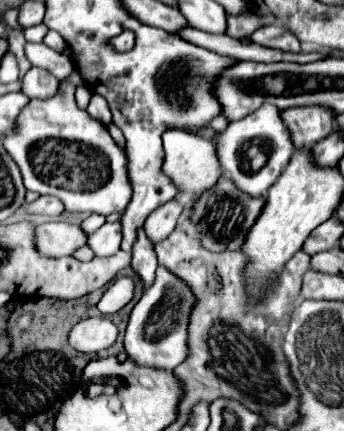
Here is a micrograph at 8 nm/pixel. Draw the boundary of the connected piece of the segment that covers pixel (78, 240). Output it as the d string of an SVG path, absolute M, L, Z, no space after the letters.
M44 223L34 229L34 243L40 255L48 257L66 257L72 255L78 247L86 245L86 235L80 225L70 223Z

